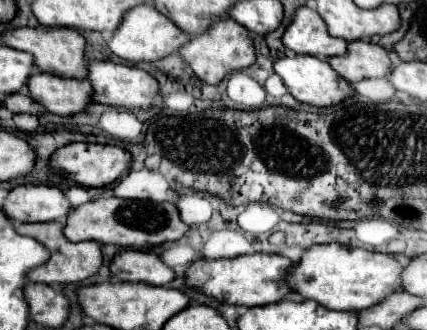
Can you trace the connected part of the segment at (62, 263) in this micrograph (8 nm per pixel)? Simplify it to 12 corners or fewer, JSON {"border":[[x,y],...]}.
{"border":[[63,222],[19,224],[51,258],[29,282],[83,282],[103,266],[99,242],[71,242]]}

